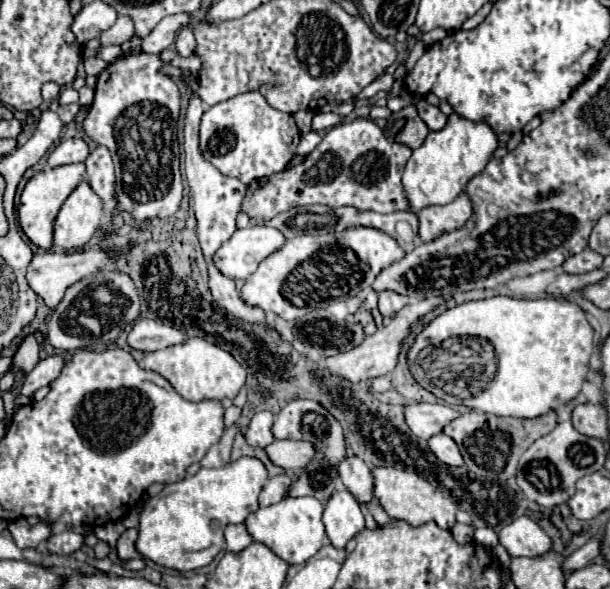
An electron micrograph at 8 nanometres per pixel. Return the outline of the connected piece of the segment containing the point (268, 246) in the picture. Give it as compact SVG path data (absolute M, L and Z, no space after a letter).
M268 225L238 229L232 239L216 251L216 267L232 279L246 279L266 257L282 249L284 243L286 237Z

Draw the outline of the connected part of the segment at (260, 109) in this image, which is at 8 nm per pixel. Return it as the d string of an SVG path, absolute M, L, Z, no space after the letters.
M258 91L236 95L228 101L214 105L204 113L200 125L202 155L228 177L240 179L248 185L254 179L270 177L286 169L288 161L296 155L300 131L290 113L278 111L266 103Z

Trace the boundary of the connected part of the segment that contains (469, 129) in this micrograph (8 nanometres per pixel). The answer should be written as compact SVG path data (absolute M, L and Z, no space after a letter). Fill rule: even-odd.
M456 113L450 115L446 127L442 131L430 131L422 147L412 151L404 167L402 185L408 199L408 211L418 215L430 205L452 203L466 189L468 181L486 167L496 147L496 133L486 123L468 121Z

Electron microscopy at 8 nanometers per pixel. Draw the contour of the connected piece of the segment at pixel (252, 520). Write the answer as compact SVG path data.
M284 497L280 503L258 509L246 519L246 529L254 537L254 541L270 547L278 557L282 557L286 563L306 563L310 557L314 557L326 539L324 523L322 523L322 511L324 505L318 499L312 497Z

